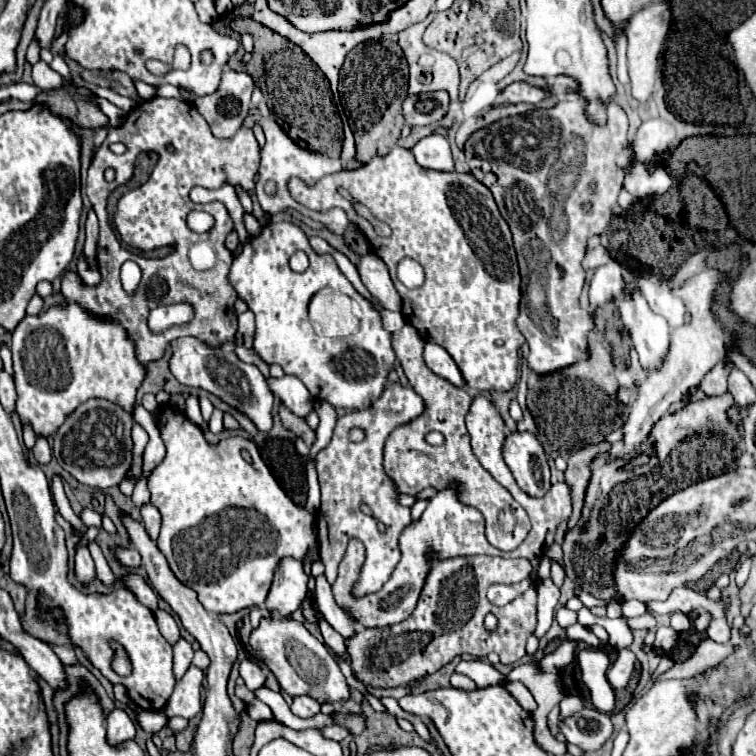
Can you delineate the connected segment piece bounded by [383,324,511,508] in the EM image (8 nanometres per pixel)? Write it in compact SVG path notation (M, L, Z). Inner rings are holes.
M405 324L401 330L391 334L393 350L405 370L405 376L409 378L411 388L425 400L425 412L423 416L395 428L389 434L383 450L383 468L387 476L391 476L397 492L405 492L411 496L417 496L417 492L429 486L443 490L455 482L459 488L457 496L459 500L463 500L463 504L473 508L503 508L503 500L511 498L511 494L499 482L495 482L495 478L479 464L479 460L475 460L469 446L465 414L473 398L467 394L465 388L457 388L441 376L433 374L423 360L423 344L419 340L407 338L421 338L419 332L411 328L411 324ZM433 430L445 436L445 444L439 448L425 442L425 434Z

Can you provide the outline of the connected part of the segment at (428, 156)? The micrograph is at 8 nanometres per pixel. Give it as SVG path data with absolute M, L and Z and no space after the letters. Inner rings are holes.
M431 134L421 138L413 148L411 148L415 160L423 168L431 170L443 170L451 172L453 170L453 160L451 160L451 148L445 136L441 134Z

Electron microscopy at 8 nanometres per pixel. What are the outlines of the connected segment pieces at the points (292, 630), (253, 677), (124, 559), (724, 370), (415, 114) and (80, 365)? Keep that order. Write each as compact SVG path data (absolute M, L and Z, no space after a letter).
M277 614L271 620L261 620L261 626L253 630L251 648L257 658L265 662L265 666L277 676L281 688L291 696L311 696L317 702L345 702L351 696L351 688L345 682L345 676L335 662L333 654L325 644L321 644L309 630L291 618L281 618Z
M243 660L243 662L241 662L239 674L241 674L241 678L245 680L245 684L247 684L249 690L259 690L259 688L265 686L265 678L267 678L265 670L263 670L259 664L251 662L251 660Z
M115 546L113 548L113 554L117 558L119 564L123 564L125 568L139 568L141 566L141 556L137 550L131 550L131 548L121 548L121 546Z
M719 362L707 376L699 382L699 388L705 392L705 396L721 396L727 392L727 376L731 368L725 362Z
M443 90L423 96L409 96L403 102L403 116L411 126L425 126L439 122L445 118L447 110L449 110L449 96Z
M77 304L53 306L45 314L25 316L13 330L13 368L17 386L17 414L21 422L29 422L37 436L55 434L65 418L89 398L105 398L125 410L133 410L135 392L145 378L145 368L135 358L135 346L127 332L115 322L95 318Z

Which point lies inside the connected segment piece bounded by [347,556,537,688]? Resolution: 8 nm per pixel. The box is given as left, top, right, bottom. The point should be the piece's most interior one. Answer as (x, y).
(448, 621)

